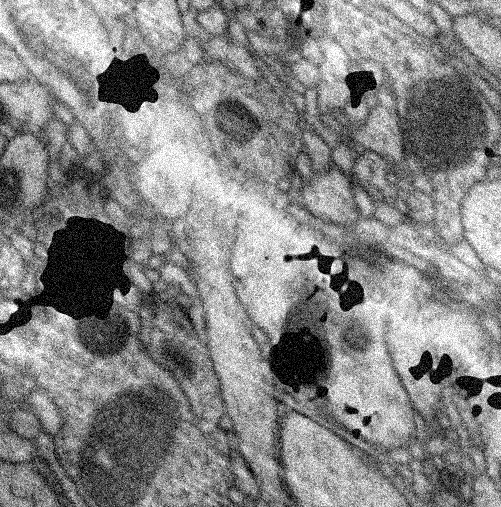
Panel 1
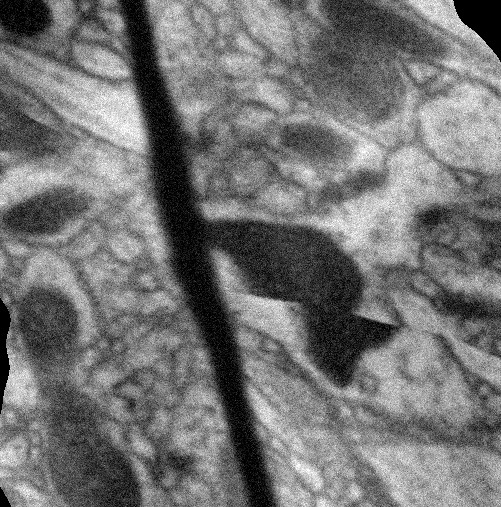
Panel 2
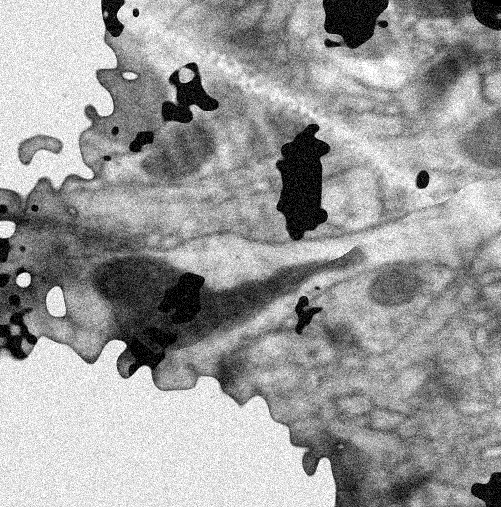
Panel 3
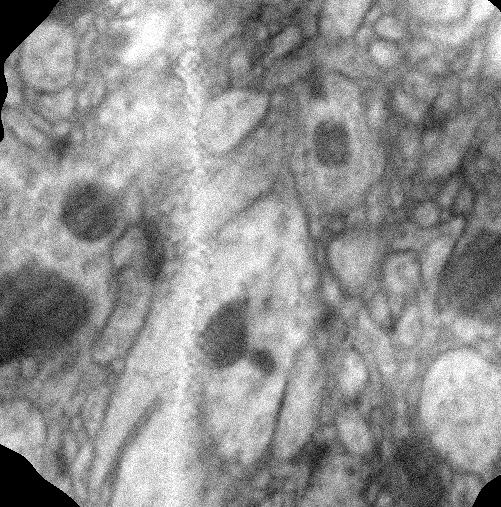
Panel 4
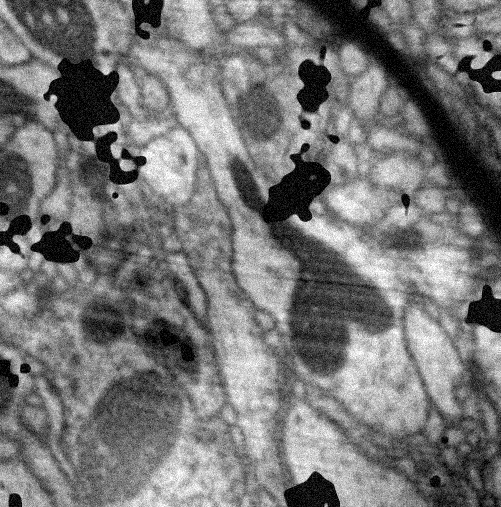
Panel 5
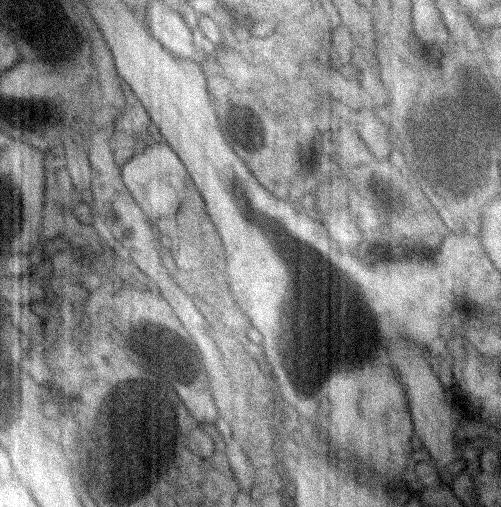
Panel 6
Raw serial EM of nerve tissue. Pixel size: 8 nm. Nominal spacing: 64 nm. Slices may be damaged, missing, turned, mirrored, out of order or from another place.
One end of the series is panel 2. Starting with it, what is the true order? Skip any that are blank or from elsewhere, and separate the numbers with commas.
2, 6, 3, 5, 1, 4

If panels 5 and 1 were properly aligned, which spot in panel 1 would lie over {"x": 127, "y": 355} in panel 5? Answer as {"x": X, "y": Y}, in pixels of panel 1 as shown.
{"x": 129, "y": 366}

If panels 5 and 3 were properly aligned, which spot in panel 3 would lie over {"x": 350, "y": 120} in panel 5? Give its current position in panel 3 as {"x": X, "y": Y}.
{"x": 358, "y": 367}

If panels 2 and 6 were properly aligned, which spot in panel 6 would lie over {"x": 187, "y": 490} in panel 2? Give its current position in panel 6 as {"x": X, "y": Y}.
{"x": 64, "y": 426}

